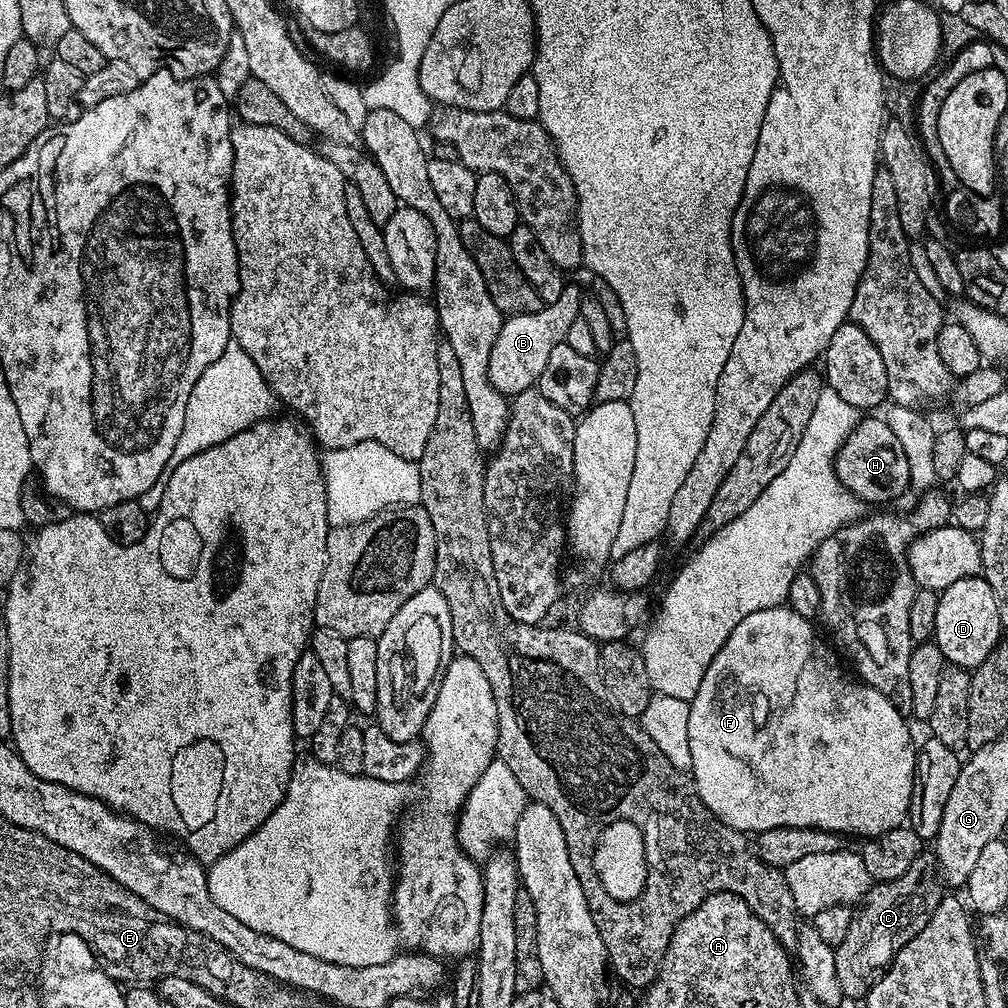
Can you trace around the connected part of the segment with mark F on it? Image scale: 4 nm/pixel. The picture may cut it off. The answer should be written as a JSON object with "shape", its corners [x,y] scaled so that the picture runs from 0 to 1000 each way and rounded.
{"shape":[[[781,601],[748,605],[748,609],[740,609],[728,625],[724,625],[724,633],[708,649],[708,657],[700,665],[696,673],[696,681],[692,681],[692,688],[684,697],[684,744],[687,760],[685,769],[690,778],[690,786],[696,796],[720,819],[731,821],[739,827],[753,827],[760,823],[768,823],[772,819],[788,819],[789,821],[811,821],[820,825],[840,827],[842,830],[864,831],[871,827],[879,827],[879,823],[894,820],[900,814],[901,801],[905,791],[905,777],[909,767],[910,739],[905,739],[905,726],[901,723],[898,707],[888,702],[871,685],[843,672],[837,668],[833,660],[834,652],[824,642],[817,640],[818,632],[812,626],[807,616],[796,613],[796,609],[788,609]]]}

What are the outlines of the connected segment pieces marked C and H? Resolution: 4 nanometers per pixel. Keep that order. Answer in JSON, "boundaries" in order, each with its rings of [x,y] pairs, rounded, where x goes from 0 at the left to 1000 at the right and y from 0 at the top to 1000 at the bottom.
{"boundaries":[[[[921,843],[914,844],[913,849],[903,855],[903,863],[899,863],[899,867],[866,876],[860,889],[845,906],[839,931],[828,938],[827,958],[831,958],[831,978],[835,978],[838,989],[860,989],[867,974],[873,971],[874,964],[884,956],[889,943],[903,935],[919,915],[923,915],[923,907],[931,903],[934,888],[935,874],[929,851]]],[[[869,411],[854,416],[842,433],[835,438],[829,451],[829,469],[839,482],[852,496],[861,502],[881,502],[884,496],[889,496],[901,484],[905,476],[906,457],[898,451],[894,439],[881,424],[877,415]]]]}

